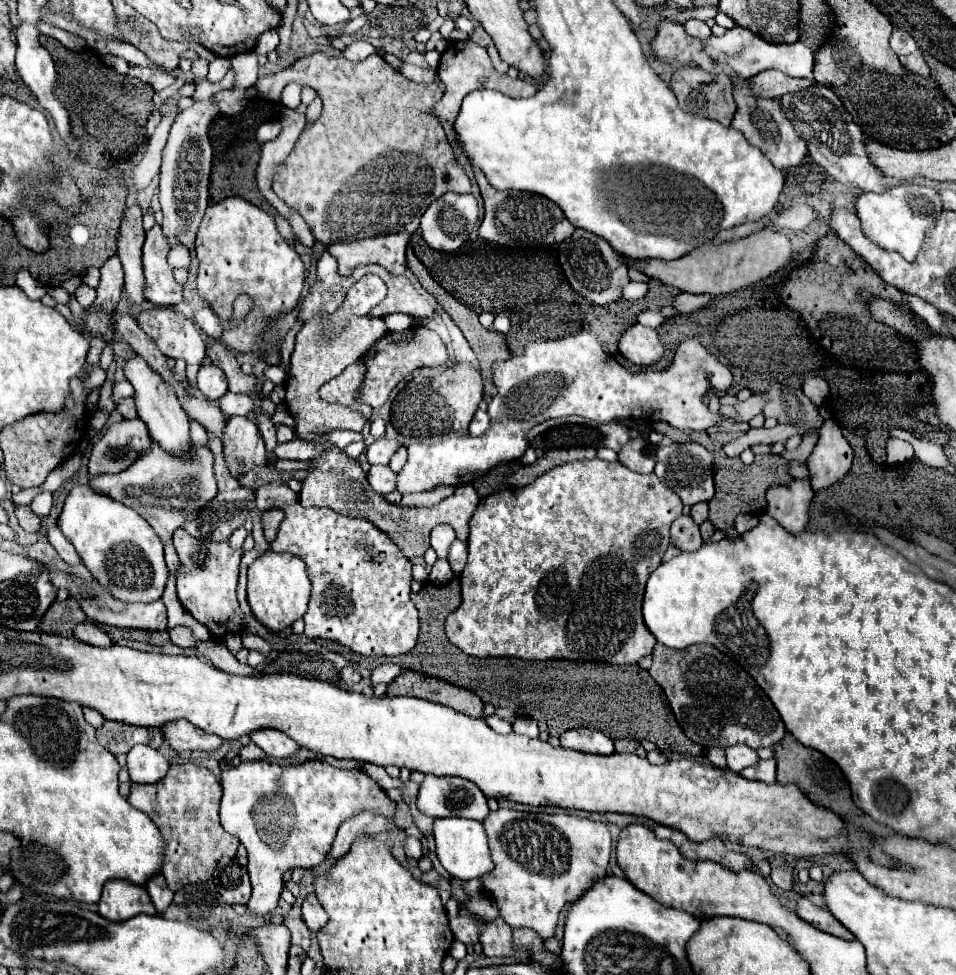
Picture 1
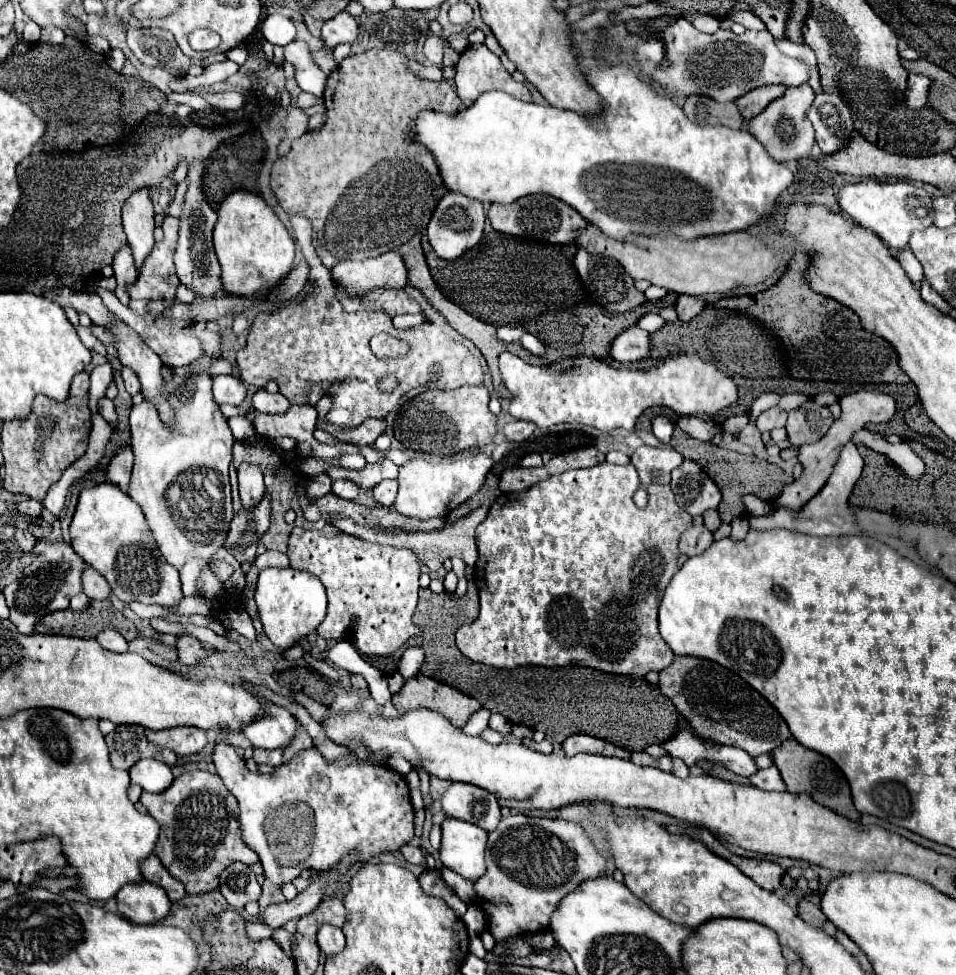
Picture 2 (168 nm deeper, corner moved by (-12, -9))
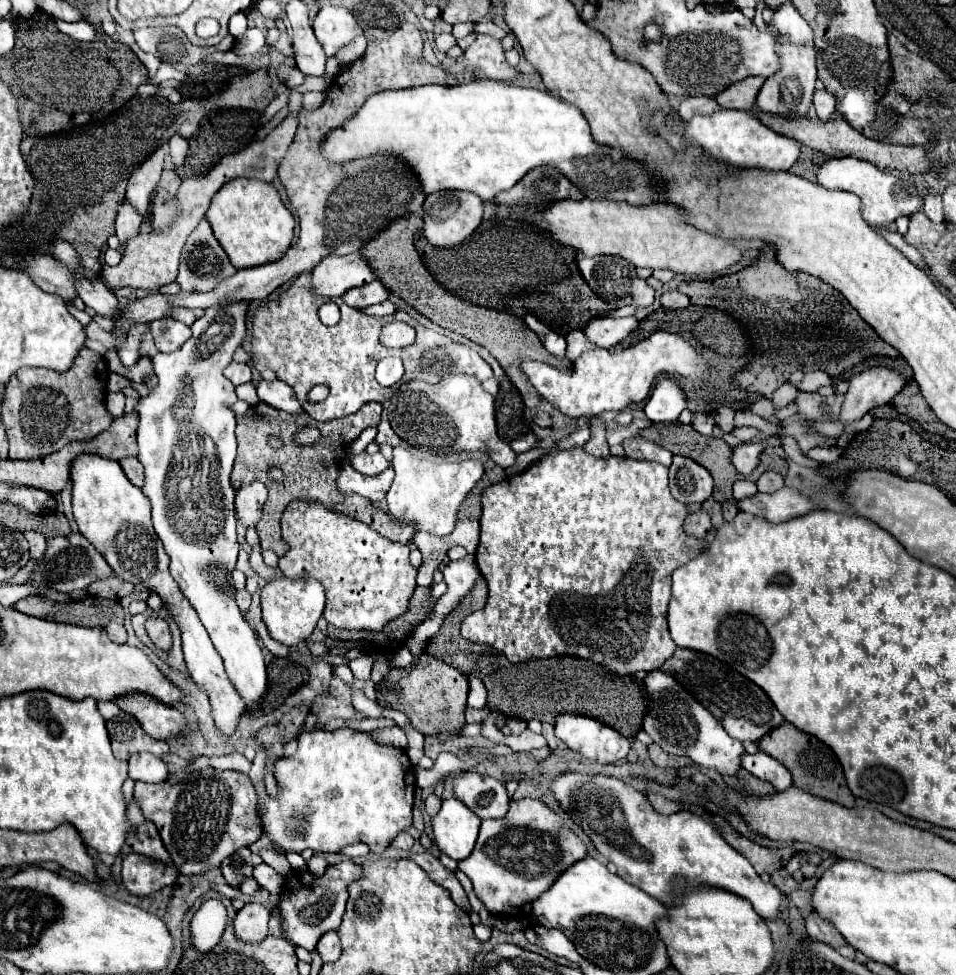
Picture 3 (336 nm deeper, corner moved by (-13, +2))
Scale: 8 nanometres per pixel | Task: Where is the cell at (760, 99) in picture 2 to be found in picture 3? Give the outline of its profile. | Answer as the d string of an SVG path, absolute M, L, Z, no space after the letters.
M745 78L735 82L733 86L725 88L721 94L715 96L721 108L737 108L737 110L753 110L755 98L759 88L763 86L765 78Z

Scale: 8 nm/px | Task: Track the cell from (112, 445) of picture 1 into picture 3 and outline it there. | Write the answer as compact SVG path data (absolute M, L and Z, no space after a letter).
M123 458L123 460L119 460L119 464L121 464L125 476L131 480L131 484L141 488L143 486L143 466L141 466L141 462L137 458Z

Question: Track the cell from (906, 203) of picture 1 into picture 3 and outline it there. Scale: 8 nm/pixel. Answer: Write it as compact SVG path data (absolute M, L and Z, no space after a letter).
M849 156L827 160L817 170L817 182L825 188L849 190L849 192L857 194L861 198L863 218L875 226L885 226L885 224L897 220L899 216L911 216L923 204L923 196L919 194L919 190L913 186L903 186L903 180L899 176L883 172L877 166L873 166L871 162L849 158Z

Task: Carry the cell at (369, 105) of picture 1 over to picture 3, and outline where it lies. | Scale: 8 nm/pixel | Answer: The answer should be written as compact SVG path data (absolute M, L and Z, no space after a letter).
M401 24L399 30L395 30L395 34L389 40L381 40L381 42L369 42L367 52L355 60L351 64L349 70L341 72L329 92L327 92L327 100L317 108L317 110L301 110L299 114L299 126L297 126L297 134L293 144L289 146L287 156L283 158L281 166L279 166L279 180L287 190L287 196L293 204L293 208L299 214L299 240L297 244L293 244L293 248L289 248L285 252L285 256L273 264L265 264L265 266L255 266L249 270L237 270L235 276L227 278L225 282L221 282L217 286L217 290L213 292L179 292L175 296L165 296L165 294L149 294L143 298L137 298L133 302L127 304L125 310L121 310L125 314L125 318L129 318L129 324L137 324L137 322L153 322L159 318L169 316L169 310L173 306L183 306L183 308L209 308L213 304L225 304L225 302L237 302L237 300L263 300L267 298L273 290L277 290L279 286L283 286L285 282L289 282L293 276L313 270L325 256L331 254L349 254L349 252L357 252L367 240L371 240L377 232L381 232L389 222L393 222L395 218L407 216L411 212L417 212L423 206L425 194L421 190L421 184L417 180L417 176L395 156L369 156L369 158L361 158L355 162L347 162L347 164L329 164L321 152L319 152L319 144L325 138L325 134L337 126L341 126L347 118L351 118L353 114L357 114L357 110L363 106L365 98L369 98L371 94L379 92L379 90L401 90L401 88L415 88L415 86L423 86L423 84L449 84L445 70L443 68L435 68L427 62L405 62L403 56L409 54L413 58L419 58L423 50L423 38L421 32L415 24Z

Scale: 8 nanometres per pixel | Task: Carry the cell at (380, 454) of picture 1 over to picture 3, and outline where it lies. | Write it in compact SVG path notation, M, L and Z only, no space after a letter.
M381 452L377 454L353 454L351 456L351 464L357 472L361 472L363 476L377 476L381 474L385 468L389 468L389 462L385 460L385 456Z

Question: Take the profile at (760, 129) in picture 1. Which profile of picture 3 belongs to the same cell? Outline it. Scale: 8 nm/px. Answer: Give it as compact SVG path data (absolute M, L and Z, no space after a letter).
M777 34L777 56L781 58L781 68L777 74L765 80L765 86L761 86L757 94L757 106L763 112L781 114L781 116L805 116L811 112L813 102L813 90L817 80L817 68L815 68L815 48L807 44L791 44L787 36Z

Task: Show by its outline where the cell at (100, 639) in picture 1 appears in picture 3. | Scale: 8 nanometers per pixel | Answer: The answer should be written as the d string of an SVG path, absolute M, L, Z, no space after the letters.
M109 622L109 626L107 626L105 630L107 630L107 634L109 634L109 638L111 638L113 642L117 642L117 644L125 644L125 642L127 642L127 632L125 632L123 624Z

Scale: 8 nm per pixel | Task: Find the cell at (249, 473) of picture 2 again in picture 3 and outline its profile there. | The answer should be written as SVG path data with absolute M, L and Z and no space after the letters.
M253 482L249 486L243 486L235 494L235 514L237 520L245 526L257 526L263 514L263 504L267 500L267 486L261 482Z

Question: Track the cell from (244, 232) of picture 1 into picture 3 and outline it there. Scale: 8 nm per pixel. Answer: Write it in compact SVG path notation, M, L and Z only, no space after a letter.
M235 178L233 182L225 182L225 186L221 186L221 190L213 196L205 218L235 268L253 268L275 262L293 242L293 214L281 202L281 196L273 184L265 184L261 180Z

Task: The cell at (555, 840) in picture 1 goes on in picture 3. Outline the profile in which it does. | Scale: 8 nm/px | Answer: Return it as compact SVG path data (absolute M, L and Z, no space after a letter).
M523 798L523 800L513 800L509 812L503 818L481 822L477 844L471 856L459 862L459 870L463 870L469 876L477 898L491 914L519 918L519 912L529 912L529 904L539 894L543 894L567 866L571 866L573 862L585 856L587 856L587 848L583 846L583 842L563 826L563 820L553 810L549 810L549 806L545 806L539 800Z

